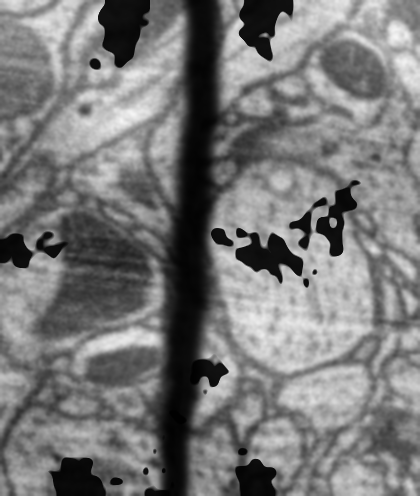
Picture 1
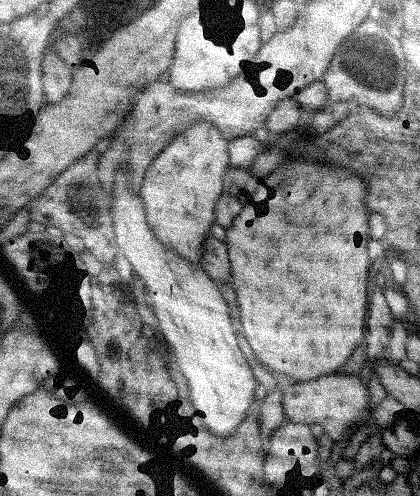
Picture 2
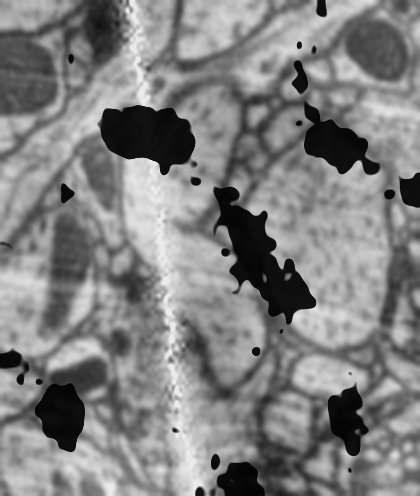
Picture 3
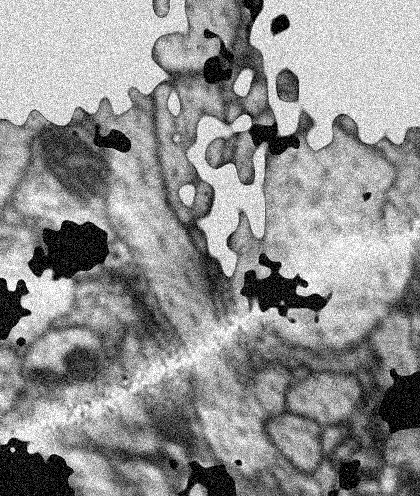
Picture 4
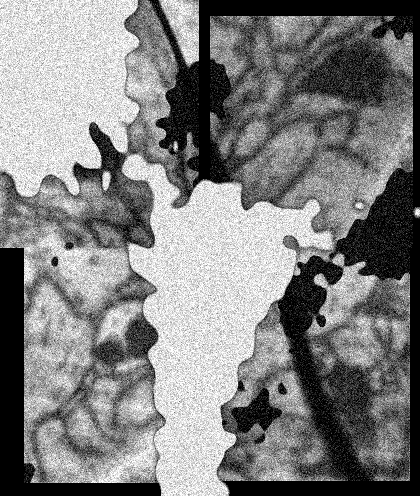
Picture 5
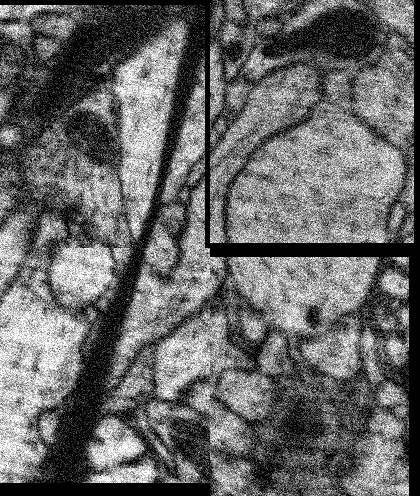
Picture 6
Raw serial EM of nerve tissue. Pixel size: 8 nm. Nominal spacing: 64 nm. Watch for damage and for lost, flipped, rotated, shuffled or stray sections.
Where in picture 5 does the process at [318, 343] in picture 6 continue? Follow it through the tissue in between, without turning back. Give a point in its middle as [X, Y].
[357, 343]

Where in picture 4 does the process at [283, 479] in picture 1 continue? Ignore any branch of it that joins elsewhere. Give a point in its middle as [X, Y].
[298, 440]

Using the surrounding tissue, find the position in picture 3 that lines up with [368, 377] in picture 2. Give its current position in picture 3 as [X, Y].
[384, 367]

